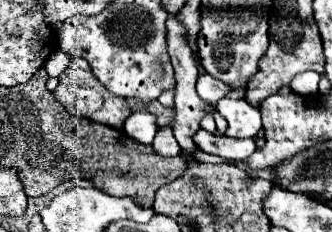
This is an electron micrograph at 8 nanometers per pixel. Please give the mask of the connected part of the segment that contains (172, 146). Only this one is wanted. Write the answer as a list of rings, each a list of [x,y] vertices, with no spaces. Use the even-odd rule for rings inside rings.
[[[161,126],[155,134],[155,140],[153,140],[153,150],[161,156],[177,156],[181,152],[177,140],[173,138],[173,132],[167,128],[167,126]]]

